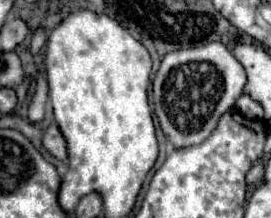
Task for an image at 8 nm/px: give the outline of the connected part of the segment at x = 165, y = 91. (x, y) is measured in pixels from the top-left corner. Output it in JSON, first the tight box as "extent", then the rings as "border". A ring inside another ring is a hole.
{"extent":[153,43,247,147],"border":[[[223,43],[167,53],[153,81],[153,103],[163,133],[175,147],[203,143],[215,129],[219,117],[235,107],[245,83],[247,75],[243,65]]]}

